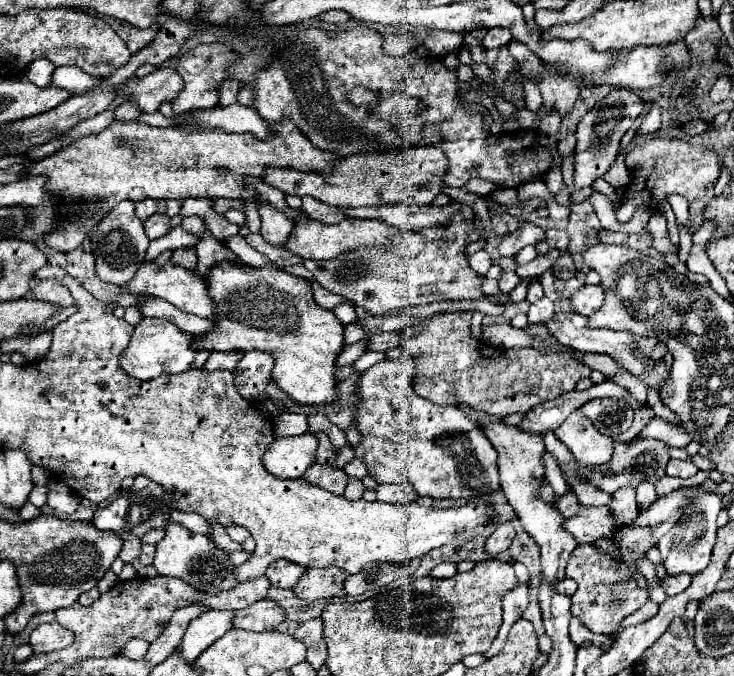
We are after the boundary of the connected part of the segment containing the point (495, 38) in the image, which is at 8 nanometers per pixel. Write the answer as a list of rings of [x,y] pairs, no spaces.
[[[490,29],[486,33],[486,37],[482,39],[482,45],[484,45],[484,49],[500,49],[502,45],[506,45],[510,41],[512,41],[512,37],[510,37],[510,33],[506,33],[506,29]]]

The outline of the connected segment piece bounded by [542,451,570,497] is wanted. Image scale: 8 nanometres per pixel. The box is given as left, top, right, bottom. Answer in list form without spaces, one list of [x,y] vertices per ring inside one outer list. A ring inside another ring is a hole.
[[[546,451],[546,453],[542,455],[542,465],[544,465],[544,469],[546,469],[546,481],[552,485],[556,497],[566,495],[570,489],[568,489],[568,485],[566,485],[566,479],[564,479],[564,475],[562,475],[562,469],[560,469],[556,457]]]

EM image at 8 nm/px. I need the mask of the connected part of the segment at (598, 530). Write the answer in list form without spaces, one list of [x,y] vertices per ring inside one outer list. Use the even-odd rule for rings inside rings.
[[[582,505],[574,517],[564,521],[564,529],[576,537],[576,543],[594,543],[596,539],[612,537],[618,527],[612,523],[608,507]]]

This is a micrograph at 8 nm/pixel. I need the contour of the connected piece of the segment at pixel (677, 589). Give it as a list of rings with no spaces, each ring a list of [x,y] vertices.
[[[682,573],[682,575],[670,575],[670,577],[666,577],[662,581],[662,585],[664,585],[664,591],[668,595],[678,595],[678,593],[682,593],[690,585],[690,581],[692,581],[692,577],[688,577],[686,573]]]

